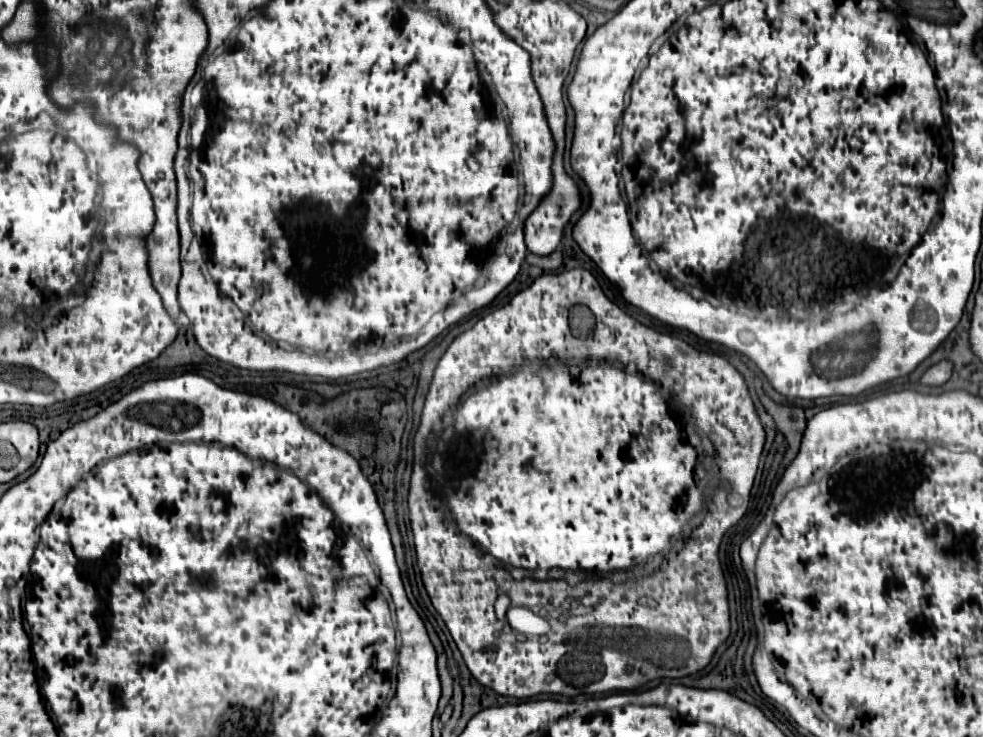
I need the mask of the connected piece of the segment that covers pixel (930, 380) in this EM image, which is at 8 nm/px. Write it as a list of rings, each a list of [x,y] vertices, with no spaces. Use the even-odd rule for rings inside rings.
[[[941,360],[937,364],[933,364],[921,378],[923,384],[929,384],[929,386],[941,386],[945,384],[949,378],[951,378],[951,372],[953,372],[953,362],[951,360]]]

